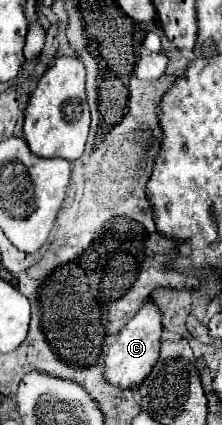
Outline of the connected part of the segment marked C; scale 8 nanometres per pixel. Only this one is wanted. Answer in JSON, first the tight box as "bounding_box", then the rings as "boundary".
{"bounding_box":[102,299,162,387],"boundary":[[[146,299],[146,301],[142,301],[136,317],[132,321],[128,321],[114,337],[106,339],[106,345],[102,349],[106,379],[118,387],[140,385],[144,381],[144,377],[150,375],[152,367],[159,360],[161,335],[162,311],[152,299]]]}

